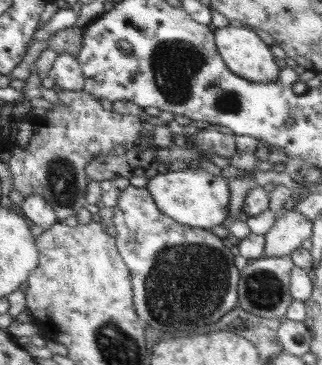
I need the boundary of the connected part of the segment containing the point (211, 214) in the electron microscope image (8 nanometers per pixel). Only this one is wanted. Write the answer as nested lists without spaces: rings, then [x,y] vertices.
[[[190,167],[165,168],[148,179],[146,189],[151,191],[161,212],[170,215],[175,222],[188,227],[212,229],[228,216],[228,204],[231,204],[231,188],[223,175],[211,174],[205,169],[192,170]]]

